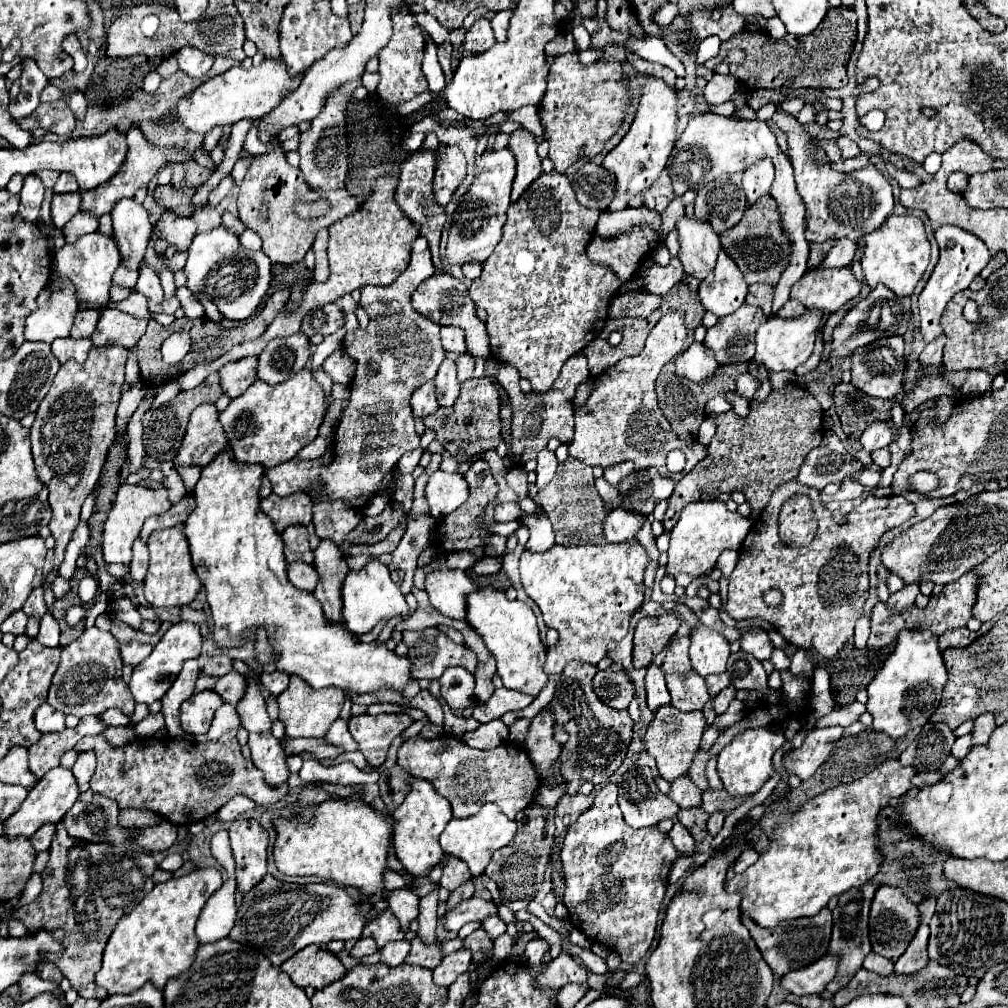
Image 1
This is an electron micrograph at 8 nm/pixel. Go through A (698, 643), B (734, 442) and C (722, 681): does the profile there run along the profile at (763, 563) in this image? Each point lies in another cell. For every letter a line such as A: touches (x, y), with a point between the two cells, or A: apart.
A: apart
B: touches (770, 495)
C: apart

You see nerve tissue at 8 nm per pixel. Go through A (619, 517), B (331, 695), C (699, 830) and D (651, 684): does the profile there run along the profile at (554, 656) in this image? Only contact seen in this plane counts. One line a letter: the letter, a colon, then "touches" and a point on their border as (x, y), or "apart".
A: touches (622, 541)
B: apart
C: apart
D: apart

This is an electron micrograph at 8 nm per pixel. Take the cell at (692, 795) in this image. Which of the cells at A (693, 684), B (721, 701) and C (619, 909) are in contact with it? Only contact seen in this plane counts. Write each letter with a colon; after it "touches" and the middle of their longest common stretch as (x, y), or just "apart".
A: apart
B: apart
C: apart

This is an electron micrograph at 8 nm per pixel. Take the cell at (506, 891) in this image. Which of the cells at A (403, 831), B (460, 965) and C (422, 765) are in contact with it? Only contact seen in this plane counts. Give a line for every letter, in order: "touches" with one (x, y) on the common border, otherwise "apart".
A: apart
B: apart
C: touches (523, 809)

